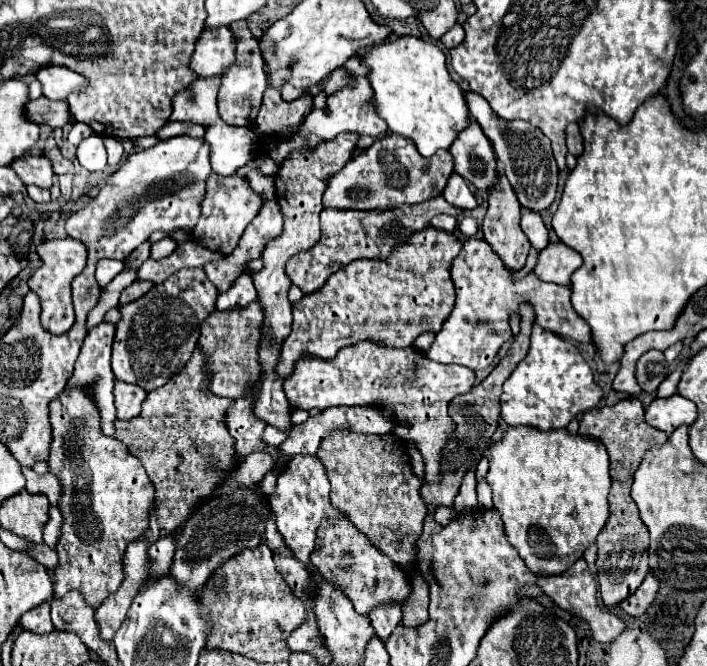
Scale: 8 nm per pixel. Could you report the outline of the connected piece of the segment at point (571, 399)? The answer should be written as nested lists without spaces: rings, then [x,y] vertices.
[[[533,326],[531,348],[527,358],[515,368],[513,376],[503,384],[501,418],[509,426],[533,426],[541,432],[565,428],[573,418],[595,408],[603,398],[601,388],[593,380],[593,372],[579,350],[565,338]]]

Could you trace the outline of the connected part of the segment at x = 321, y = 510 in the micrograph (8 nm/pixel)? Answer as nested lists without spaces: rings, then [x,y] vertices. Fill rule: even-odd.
[[[293,456],[285,468],[285,472],[277,478],[277,488],[273,496],[269,496],[269,504],[275,514],[275,524],[279,534],[283,536],[285,546],[293,552],[293,556],[309,566],[309,556],[315,548],[315,532],[317,524],[325,518],[339,520],[343,518],[337,508],[331,506],[329,500],[329,480],[325,476],[325,470],[321,468],[321,462],[317,456]]]

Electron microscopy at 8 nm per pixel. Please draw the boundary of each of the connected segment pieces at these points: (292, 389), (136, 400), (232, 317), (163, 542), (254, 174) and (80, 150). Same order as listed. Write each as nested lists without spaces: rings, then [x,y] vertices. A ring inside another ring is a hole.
[[[359,342],[347,348],[341,348],[335,358],[323,360],[317,356],[301,356],[295,362],[293,374],[289,374],[283,382],[283,392],[293,408],[301,410],[325,410],[331,406],[353,406],[353,404],[369,404],[373,400],[381,400],[381,404],[387,404],[389,416],[397,416],[397,428],[393,430],[397,436],[405,440],[413,440],[423,454],[425,460],[425,482],[439,482],[441,480],[441,470],[439,470],[439,460],[441,460],[441,450],[447,446],[449,438],[455,434],[455,422],[451,420],[447,406],[449,402],[471,390],[475,382],[475,372],[469,368],[453,366],[453,364],[437,364],[425,358],[423,352],[417,352],[413,348],[377,348],[373,342]]]
[[[117,380],[113,394],[115,394],[115,408],[117,408],[119,420],[131,420],[141,414],[141,404],[147,396],[147,392],[143,388]]]
[[[255,300],[249,308],[229,310],[229,312],[211,312],[201,324],[199,344],[203,352],[209,356],[207,366],[211,370],[211,390],[217,396],[225,398],[241,398],[245,390],[257,382],[257,340],[261,336],[261,306]]]
[[[175,536],[159,538],[149,548],[149,556],[151,556],[149,578],[157,578],[157,576],[163,576],[165,572],[169,572],[169,566],[173,562],[173,554],[175,554]]]
[[[255,168],[247,174],[247,180],[251,184],[251,188],[255,188],[265,200],[273,200],[273,176],[261,176],[261,172]]]
[[[91,134],[89,138],[81,140],[77,146],[77,160],[89,172],[103,172],[107,168],[103,138],[99,138],[97,134]]]

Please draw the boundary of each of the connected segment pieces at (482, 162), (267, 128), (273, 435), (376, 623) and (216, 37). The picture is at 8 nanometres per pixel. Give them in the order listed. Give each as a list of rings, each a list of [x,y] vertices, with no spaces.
[[[473,120],[461,136],[457,136],[457,144],[453,144],[449,152],[455,160],[453,172],[463,176],[477,190],[491,190],[497,184],[497,156],[489,138],[483,136],[477,120]]]
[[[267,88],[263,92],[263,102],[259,108],[259,114],[255,118],[253,130],[259,136],[277,134],[283,128],[293,128],[303,122],[303,116],[313,110],[313,98],[301,96],[295,102],[285,102],[281,94],[273,88]]]
[[[267,426],[265,432],[263,432],[263,436],[261,436],[261,440],[263,440],[267,446],[271,446],[271,448],[279,448],[285,438],[287,438],[287,434],[281,432],[281,430],[277,430],[277,428],[273,428],[273,426]]]
[[[385,606],[385,608],[375,608],[369,614],[369,620],[373,624],[375,634],[383,641],[389,638],[393,628],[401,622],[401,606]]]
[[[229,26],[205,28],[195,44],[191,68],[199,78],[221,76],[235,60],[233,52],[235,52],[235,36],[229,30]]]

